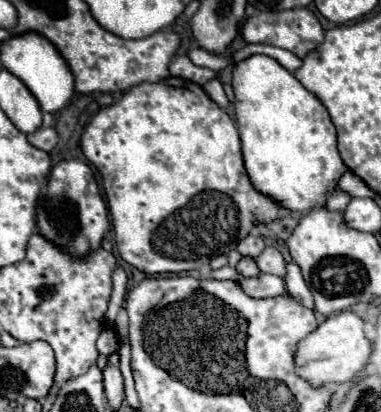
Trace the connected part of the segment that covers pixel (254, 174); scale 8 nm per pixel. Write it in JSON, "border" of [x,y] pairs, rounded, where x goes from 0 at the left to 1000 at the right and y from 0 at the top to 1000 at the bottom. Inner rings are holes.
{"border":[[[669,131],[612,165],[612,218],[622,248],[622,306],[633,330],[638,393],[664,456],[759,515],[801,519],[816,505],[853,500],[858,476],[885,456],[900,417],[911,417],[911,403],[885,364],[885,316],[858,262],[727,146],[685,131]]]}

